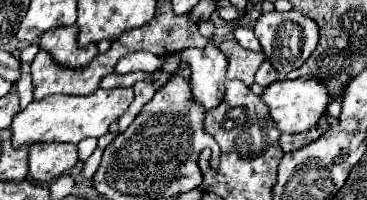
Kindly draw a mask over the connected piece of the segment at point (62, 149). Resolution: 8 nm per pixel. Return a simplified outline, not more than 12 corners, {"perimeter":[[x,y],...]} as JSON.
{"perimeter":[[72,143],[30,145],[30,177],[58,179],[78,161]]}

